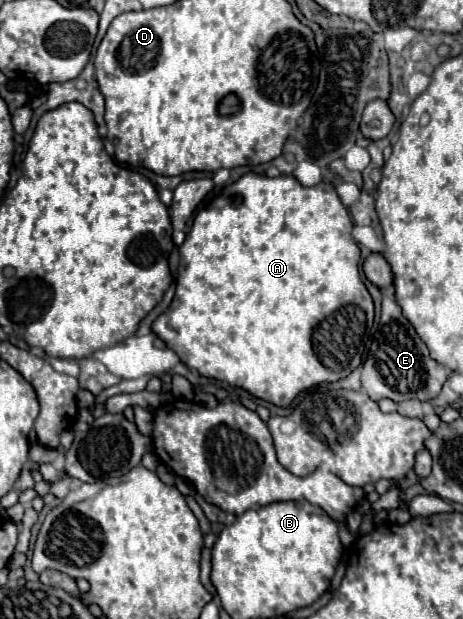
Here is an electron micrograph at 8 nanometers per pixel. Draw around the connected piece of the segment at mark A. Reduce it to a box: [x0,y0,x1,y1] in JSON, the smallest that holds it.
[151,173,373,407]

